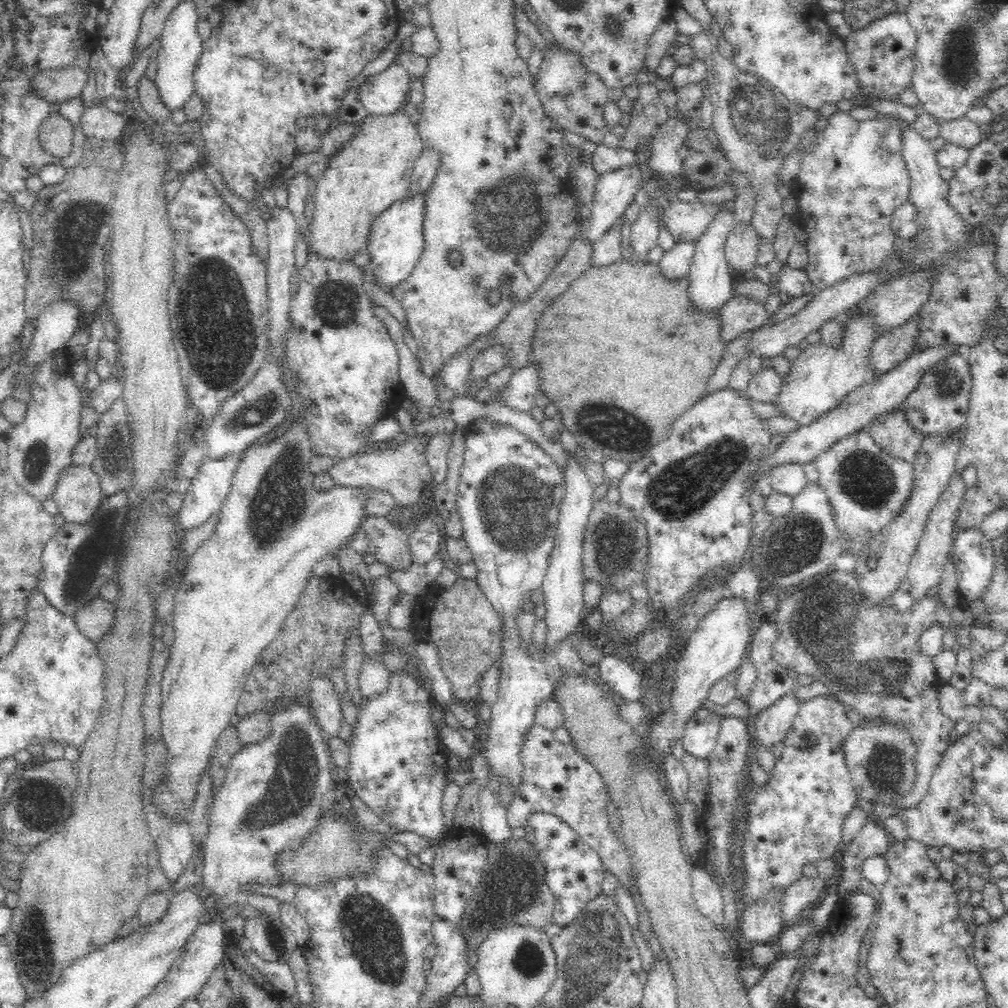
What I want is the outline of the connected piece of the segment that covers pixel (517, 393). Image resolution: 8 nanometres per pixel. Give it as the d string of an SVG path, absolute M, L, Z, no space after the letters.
M528 366L520 372L513 373L507 386L494 394L502 407L530 415L535 408L534 395L537 391L537 372L533 366Z

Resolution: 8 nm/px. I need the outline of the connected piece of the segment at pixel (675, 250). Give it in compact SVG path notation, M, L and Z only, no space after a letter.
M686 241L678 242L670 250L664 251L657 264L660 276L666 280L685 278L693 261L695 245Z

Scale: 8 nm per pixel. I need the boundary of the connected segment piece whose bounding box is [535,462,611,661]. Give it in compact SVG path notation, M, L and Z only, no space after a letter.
M571 462L569 472L564 475L565 486L563 497L559 504L559 516L557 534L555 535L554 546L548 556L548 564L545 575L541 580L539 588L542 589L542 606L544 606L544 642L539 647L539 655L535 658L544 660L550 656L556 657L556 653L562 644L568 640L568 636L574 633L576 626L580 624L580 616L586 609L582 600L582 579L583 570L581 567L581 549L586 530L586 523L593 508L593 504L603 499L609 490L609 483L591 487L587 477Z

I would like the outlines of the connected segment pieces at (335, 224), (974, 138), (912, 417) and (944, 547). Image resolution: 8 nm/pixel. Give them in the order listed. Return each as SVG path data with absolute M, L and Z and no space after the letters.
M400 106L390 114L367 113L357 122L350 136L330 156L325 163L322 176L316 181L316 188L310 200L310 230L308 243L314 251L336 260L350 260L352 253L362 250L370 223L384 209L407 196L413 168L422 154L422 142L418 140L415 122L412 122L409 106Z
M964 115L962 118L939 125L939 135L945 141L971 149L986 136L986 132L978 123Z
M951 358L931 370L926 370L918 381L917 388L898 410L904 414L906 423L914 432L926 439L958 441L967 430L969 403L974 389L970 365L960 359Z
M956 472L951 476L947 486L940 494L938 502L929 512L929 518L924 527L925 530L918 544L918 549L913 554L907 568L906 579L909 586L907 592L910 594L913 603L920 602L920 600L931 595L935 586L941 581L947 556L951 552L952 524L954 524L958 506L962 504L962 496L964 496L964 484L961 476Z

